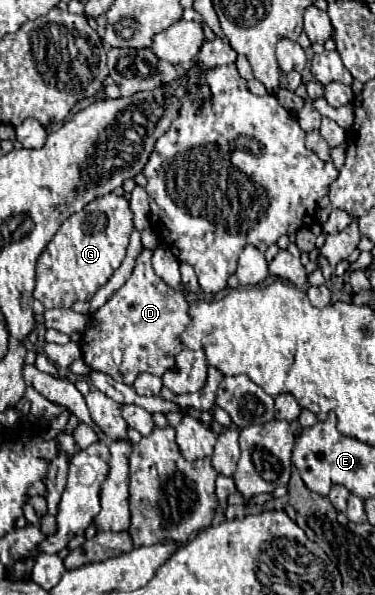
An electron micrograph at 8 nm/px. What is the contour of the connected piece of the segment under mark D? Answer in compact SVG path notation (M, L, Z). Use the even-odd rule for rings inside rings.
M151 250L139 254L131 278L91 316L91 324L79 340L85 364L123 384L133 384L141 372L163 376L175 364L175 354L183 350L179 334L191 322L185 296L153 272L151 254Z

